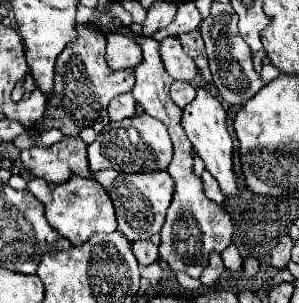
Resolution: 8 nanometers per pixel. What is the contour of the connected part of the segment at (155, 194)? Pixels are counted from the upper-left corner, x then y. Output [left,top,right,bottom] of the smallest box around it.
[93,170,175,242]

